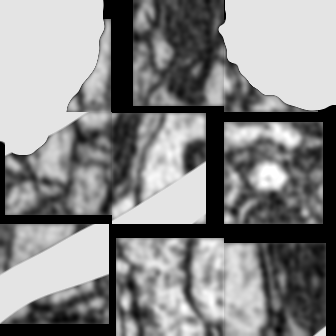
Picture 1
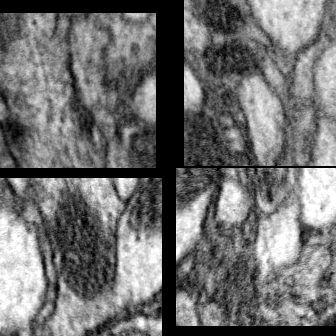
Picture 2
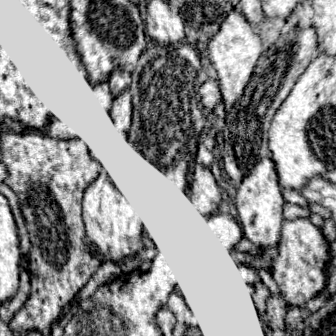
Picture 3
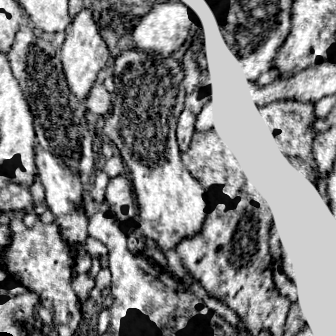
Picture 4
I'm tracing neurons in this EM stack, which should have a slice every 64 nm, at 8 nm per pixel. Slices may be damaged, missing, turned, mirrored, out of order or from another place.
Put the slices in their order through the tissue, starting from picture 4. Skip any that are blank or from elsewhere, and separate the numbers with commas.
4, 3, 1, 2

